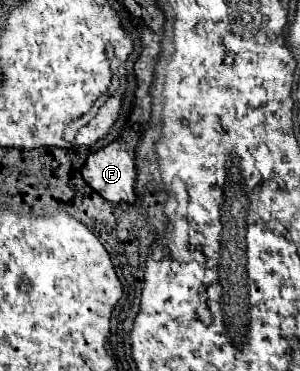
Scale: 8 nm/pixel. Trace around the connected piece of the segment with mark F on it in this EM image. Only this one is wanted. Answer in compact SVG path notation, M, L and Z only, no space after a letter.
M121 136L117 140L113 140L111 144L107 144L105 148L91 152L81 168L81 174L85 178L85 182L97 190L105 200L109 202L133 202L135 200L135 192L133 192L133 184L135 184L135 162L133 162L133 154L135 154L135 146L137 140L121 140Z

